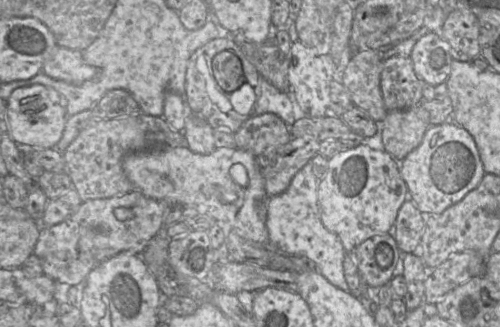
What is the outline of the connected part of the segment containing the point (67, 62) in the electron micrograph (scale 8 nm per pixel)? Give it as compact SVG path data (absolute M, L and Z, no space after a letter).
M55 46L43 65L42 72L56 80L81 84L93 79L98 69L84 62L81 51Z

